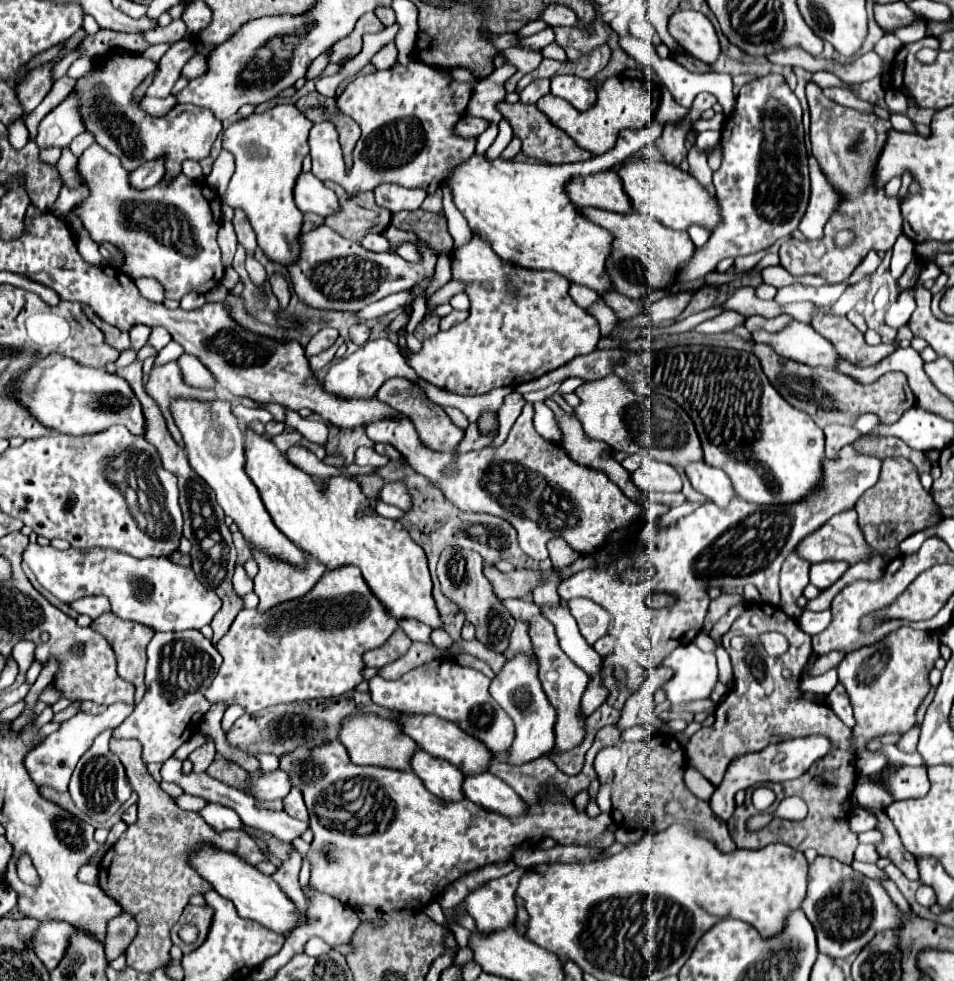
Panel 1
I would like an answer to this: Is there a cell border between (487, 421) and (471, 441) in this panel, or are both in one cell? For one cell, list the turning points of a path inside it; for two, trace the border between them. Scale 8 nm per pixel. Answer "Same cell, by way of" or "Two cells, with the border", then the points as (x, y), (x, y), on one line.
Two cells, with the border (476, 422), (478, 428), (478, 435), (486, 436), (487, 438), (490, 438), (492, 435), (495, 436)

